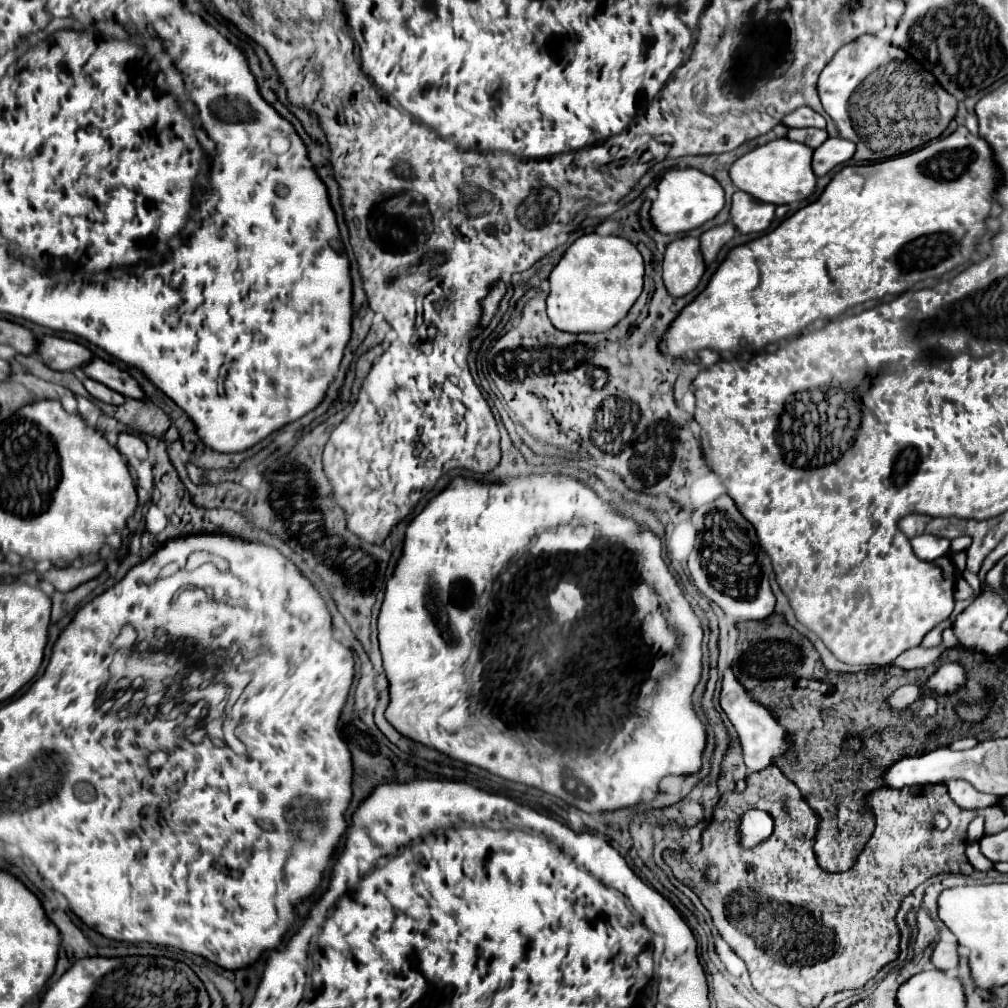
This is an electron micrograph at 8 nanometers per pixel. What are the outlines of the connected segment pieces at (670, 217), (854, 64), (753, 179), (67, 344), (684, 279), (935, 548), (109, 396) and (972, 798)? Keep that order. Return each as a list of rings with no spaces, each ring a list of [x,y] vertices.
[[[670,169],[658,183],[658,197],[650,207],[650,221],[654,229],[662,235],[680,235],[702,227],[706,221],[714,219],[724,207],[724,189],[720,183],[702,173],[700,169]]]
[[[862,35],[834,55],[834,59],[820,73],[818,95],[824,111],[836,121],[840,137],[856,143],[856,161],[884,161],[920,149],[940,137],[958,111],[958,101],[938,85],[932,73],[914,63],[902,49],[872,35]]]
[[[774,139],[736,159],[730,167],[730,179],[738,191],[744,191],[758,201],[772,205],[788,205],[794,201],[804,201],[814,193],[816,175],[812,173],[810,161],[810,147],[790,139]]]
[[[50,335],[40,337],[38,355],[54,371],[82,369],[82,365],[86,365],[94,359],[94,353],[88,347],[84,347],[76,341],[50,337]]]
[[[686,235],[674,239],[664,253],[664,285],[672,297],[684,297],[692,293],[702,275],[704,275],[704,259],[700,253],[698,239]]]
[[[918,535],[912,539],[912,549],[914,555],[922,561],[934,561],[942,555],[948,555],[950,551],[950,541],[936,537],[936,535]]]
[[[80,375],[80,379],[82,379],[82,383],[84,383],[86,391],[88,391],[88,393],[90,393],[94,399],[98,399],[98,401],[104,401],[104,403],[110,403],[110,405],[122,405],[124,397],[122,397],[120,393],[116,393],[116,391],[108,389],[106,385],[102,385],[102,383],[98,383],[98,381],[90,379],[90,377],[84,377],[84,375]]]
[[[949,780],[943,782],[948,787],[952,800],[962,809],[977,809],[995,805],[998,797],[978,792],[965,780]]]

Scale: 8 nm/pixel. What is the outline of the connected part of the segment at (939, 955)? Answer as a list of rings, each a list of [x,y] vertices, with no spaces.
[[[940,941],[934,947],[934,951],[930,955],[930,961],[940,971],[946,971],[946,973],[956,971],[956,967],[958,967],[958,943],[954,943],[954,941],[952,943]]]

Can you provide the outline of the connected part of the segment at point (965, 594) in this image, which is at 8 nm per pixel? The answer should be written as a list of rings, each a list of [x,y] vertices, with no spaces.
[[[960,578],[955,586],[954,599],[956,601],[968,599],[973,596],[973,593],[974,592],[967,581],[963,578]]]

